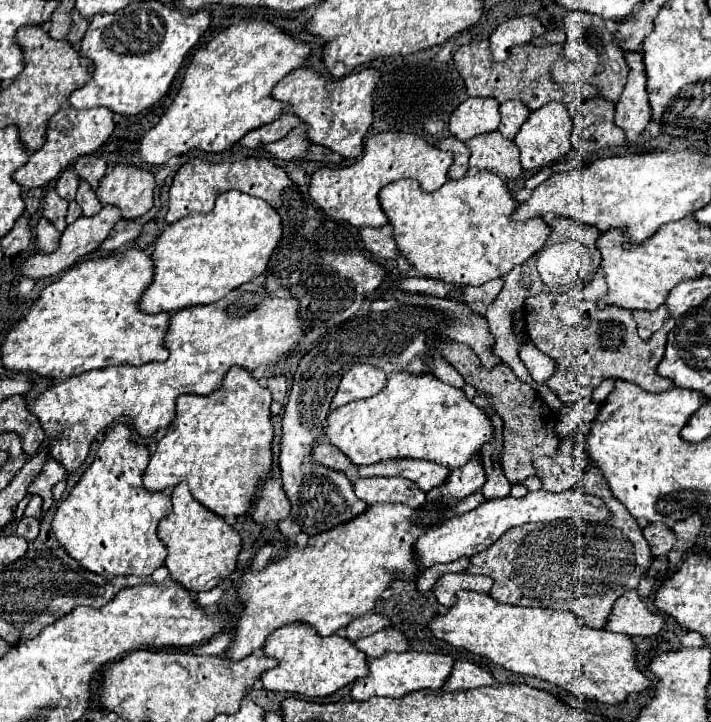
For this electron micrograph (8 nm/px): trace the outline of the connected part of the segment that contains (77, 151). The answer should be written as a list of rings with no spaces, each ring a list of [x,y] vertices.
[[[69,106],[61,108],[47,124],[47,142],[41,150],[33,152],[29,156],[29,162],[15,170],[13,180],[21,188],[41,188],[47,186],[51,180],[59,178],[59,174],[75,162],[75,158],[93,154],[113,132],[115,122],[113,114],[103,108],[91,108],[91,110],[71,110]]]

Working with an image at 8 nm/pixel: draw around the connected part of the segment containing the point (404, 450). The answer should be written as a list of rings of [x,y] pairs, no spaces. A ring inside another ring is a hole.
[[[389,374],[387,386],[375,396],[331,410],[323,436],[355,466],[383,460],[417,458],[459,468],[493,436],[489,416],[465,398],[461,388],[447,386],[433,374]]]

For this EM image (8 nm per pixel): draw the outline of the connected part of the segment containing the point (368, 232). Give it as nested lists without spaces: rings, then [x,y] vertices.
[[[391,226],[379,228],[359,228],[359,236],[363,240],[363,248],[377,258],[397,258],[399,252],[395,250],[395,240],[391,234]]]

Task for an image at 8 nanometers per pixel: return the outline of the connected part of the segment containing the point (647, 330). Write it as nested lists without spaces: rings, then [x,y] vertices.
[[[663,306],[653,310],[653,312],[635,310],[633,318],[637,322],[637,334],[639,334],[639,338],[647,340],[647,338],[651,338],[651,334],[655,334],[663,326],[663,322],[667,318],[667,310],[663,310]]]

